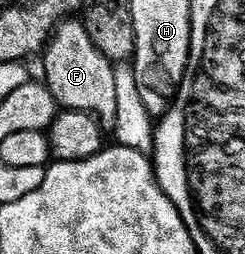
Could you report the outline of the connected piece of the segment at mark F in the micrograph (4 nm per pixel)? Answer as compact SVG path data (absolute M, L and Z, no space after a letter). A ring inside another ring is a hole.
M65 19L56 26L56 32L42 50L44 57L43 80L52 93L57 106L64 109L82 109L101 122L110 123L116 118L114 103L114 65L90 43L83 20Z

